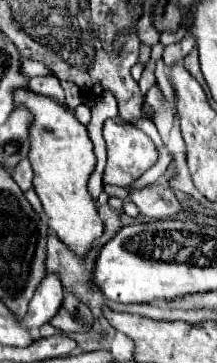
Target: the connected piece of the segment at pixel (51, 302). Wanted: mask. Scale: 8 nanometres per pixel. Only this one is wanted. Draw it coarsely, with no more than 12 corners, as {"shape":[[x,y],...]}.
{"shape":[[59,277],[39,283],[23,319],[31,333],[49,323],[63,303]]}

